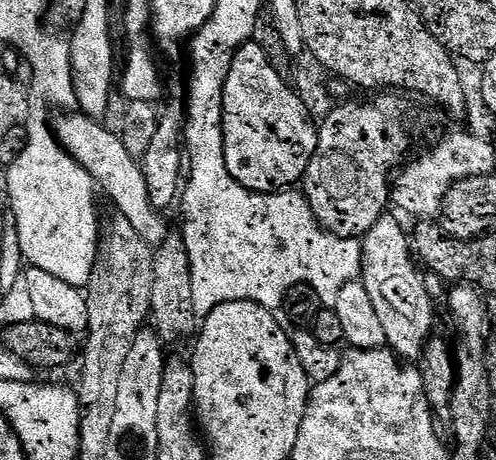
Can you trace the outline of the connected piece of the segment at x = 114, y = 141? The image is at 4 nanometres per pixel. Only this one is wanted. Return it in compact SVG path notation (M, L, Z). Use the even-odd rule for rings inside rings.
M80 110L58 116L61 117L55 120L57 141L93 175L94 185L113 199L119 215L131 222L136 233L148 244L156 246L166 240L171 235L171 228L165 225L161 217L164 215L153 204L151 190L147 190L142 161L127 152L122 137L116 131L113 133L111 129L104 128L100 119L86 116Z

